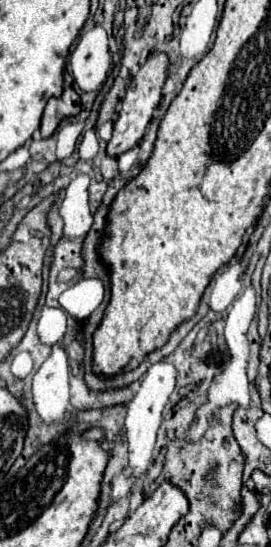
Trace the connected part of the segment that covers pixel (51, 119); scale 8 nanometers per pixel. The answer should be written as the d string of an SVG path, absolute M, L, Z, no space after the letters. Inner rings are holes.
M65 87L61 97L51 97L45 105L43 119L41 119L41 135L51 137L61 119L69 115L77 115L81 111L81 99L73 91L73 87Z

